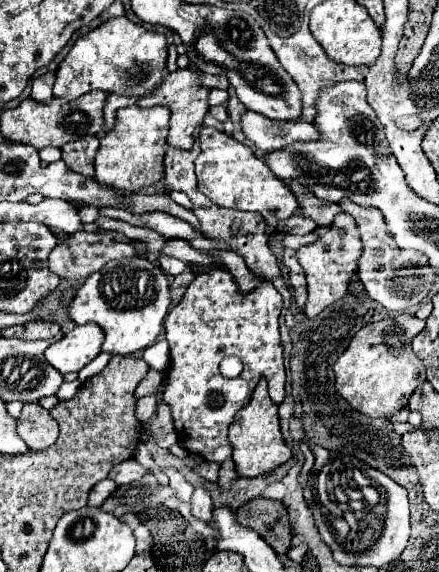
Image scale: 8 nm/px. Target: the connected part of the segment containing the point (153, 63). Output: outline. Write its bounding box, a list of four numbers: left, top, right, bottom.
[53,16,167,100]

